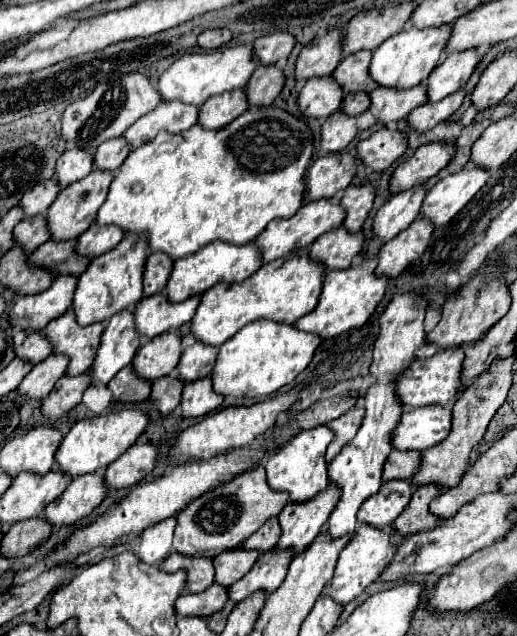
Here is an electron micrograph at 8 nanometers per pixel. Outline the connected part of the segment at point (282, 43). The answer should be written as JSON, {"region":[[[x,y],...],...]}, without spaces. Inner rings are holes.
{"region":[[[273,32],[257,38],[253,46],[255,46],[255,56],[259,58],[261,64],[277,64],[289,58],[295,46],[295,36],[289,32]]]}

